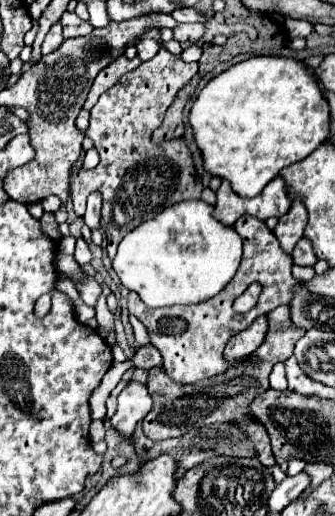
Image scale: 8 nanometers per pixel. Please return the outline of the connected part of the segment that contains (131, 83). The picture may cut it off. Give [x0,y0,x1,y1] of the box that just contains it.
[70,49,202,255]

